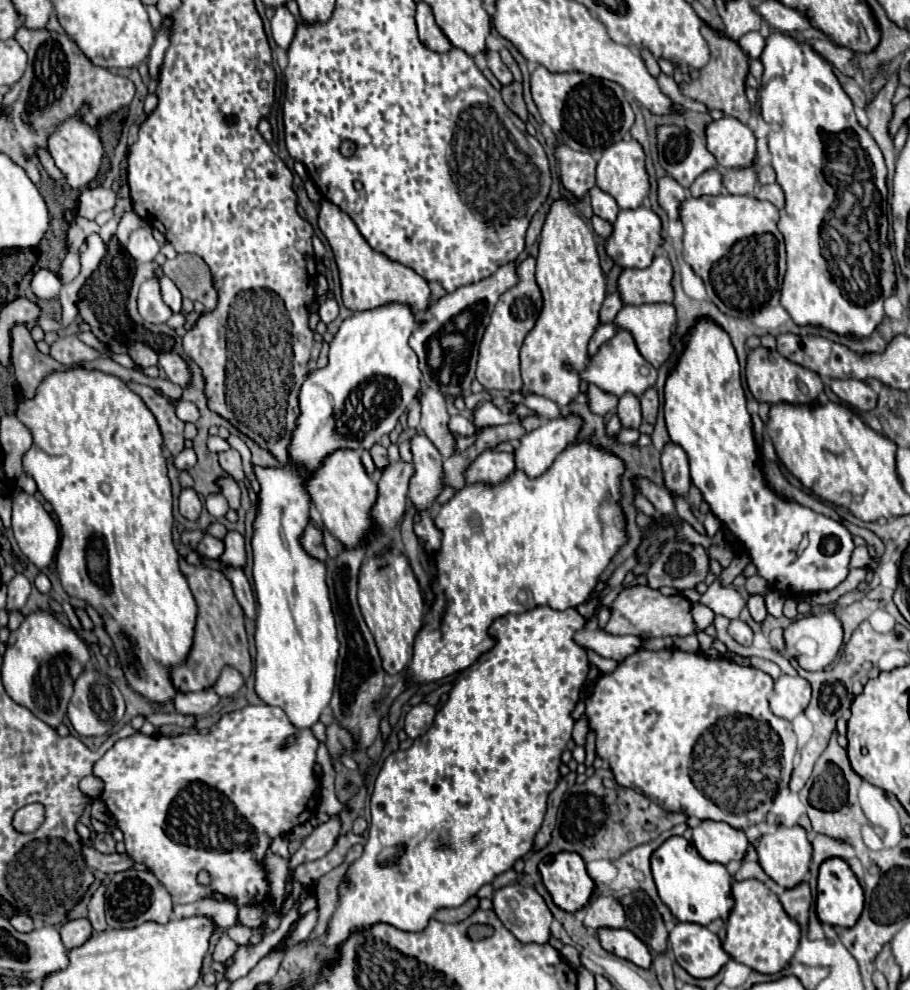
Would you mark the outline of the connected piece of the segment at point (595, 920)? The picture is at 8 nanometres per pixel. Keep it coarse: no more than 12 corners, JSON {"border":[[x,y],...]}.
{"border":[[612,896],[584,910],[592,930],[624,928],[624,910]]}

